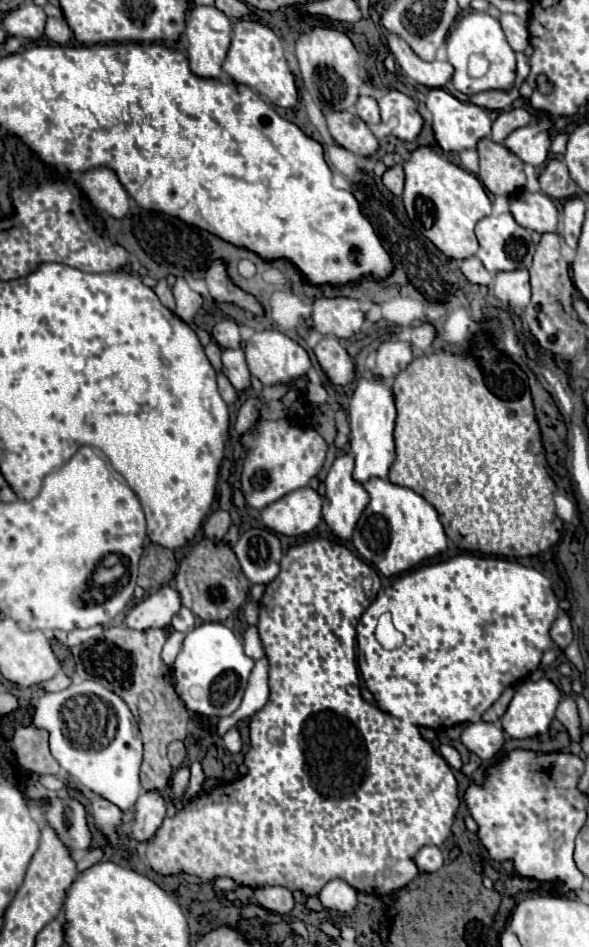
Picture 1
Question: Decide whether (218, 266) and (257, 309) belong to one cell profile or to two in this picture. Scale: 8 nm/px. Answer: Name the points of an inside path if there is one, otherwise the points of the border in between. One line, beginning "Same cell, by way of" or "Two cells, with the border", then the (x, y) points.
Same cell, by way of (232, 290)

